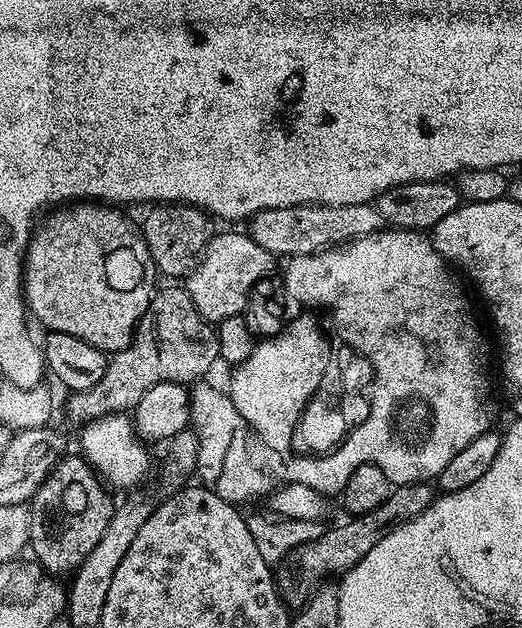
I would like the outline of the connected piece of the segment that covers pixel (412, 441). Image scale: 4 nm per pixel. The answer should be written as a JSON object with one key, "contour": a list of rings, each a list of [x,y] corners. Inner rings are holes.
{"contour":[[[386,227],[366,237],[355,237],[313,253],[300,253],[289,258],[285,265],[288,295],[299,298],[306,307],[323,305],[334,325],[338,325],[350,341],[358,341],[358,345],[362,345],[362,349],[378,361],[378,369],[382,369],[378,405],[374,405],[370,425],[362,425],[346,448],[330,460],[294,461],[284,470],[287,482],[307,484],[323,495],[338,495],[346,488],[356,467],[375,465],[388,475],[391,486],[410,484],[406,480],[406,453],[422,457],[422,453],[426,453],[426,445],[431,444],[437,424],[434,401],[438,401],[438,389],[454,389],[454,393],[458,393],[458,449],[454,449],[454,457],[491,428],[494,393],[490,390],[490,345],[469,303],[462,299],[462,289],[450,274],[451,266],[434,250],[433,240],[425,232]],[[474,401],[481,406],[484,417],[474,417],[474,413],[478,413],[478,405],[474,405]],[[378,421],[386,425],[389,433],[374,433]],[[478,421],[482,421],[486,429],[478,429]]]}

